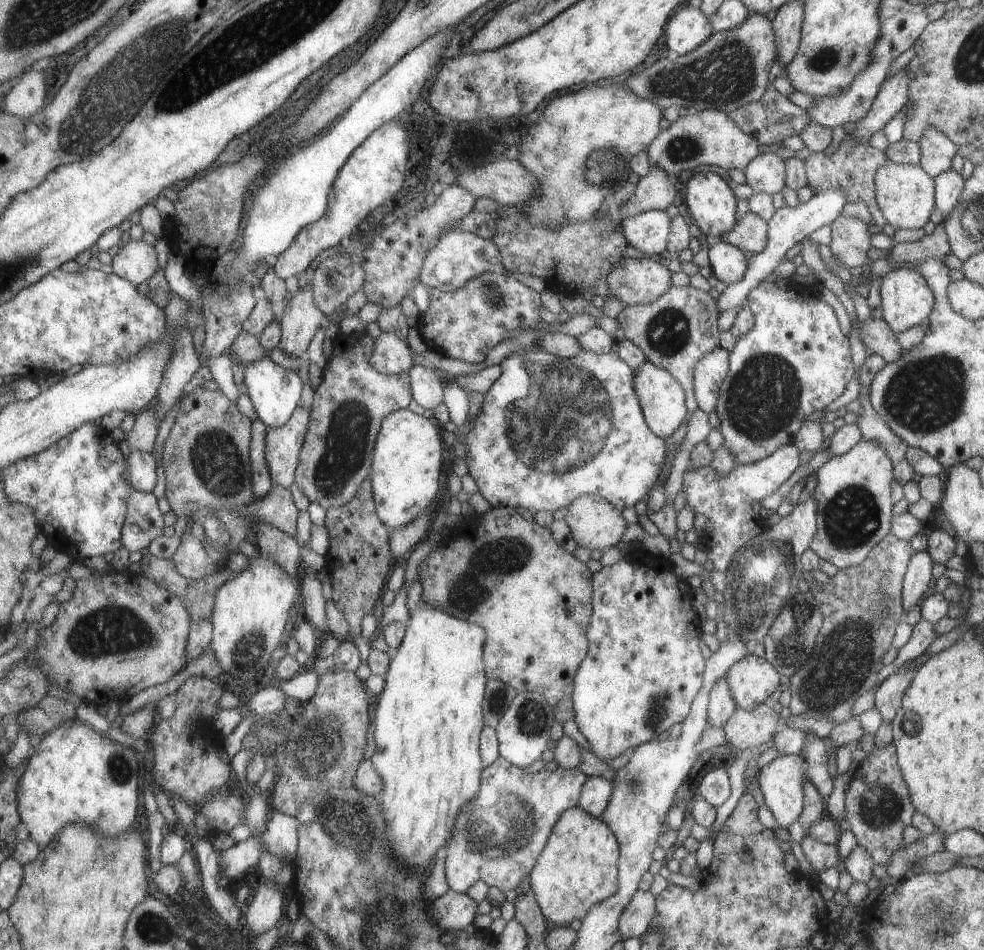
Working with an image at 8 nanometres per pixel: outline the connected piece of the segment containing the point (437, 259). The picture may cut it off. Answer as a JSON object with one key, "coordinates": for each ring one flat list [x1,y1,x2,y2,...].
{"coordinates":[[457,229,445,233,439,238,437,246,428,253,428,257,425,259,419,278,422,284,437,290,454,291,483,273,509,274,504,265,500,248,491,239,485,240,471,231]]}

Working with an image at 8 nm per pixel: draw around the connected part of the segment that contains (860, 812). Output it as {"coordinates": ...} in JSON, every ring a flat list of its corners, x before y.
{"coordinates":[[891,742,872,751,859,762,844,792,845,820,837,822,839,831,851,830,857,845,862,846,876,864,887,866,892,852,901,846,905,828,911,824,915,812,908,785,896,761,896,748]]}

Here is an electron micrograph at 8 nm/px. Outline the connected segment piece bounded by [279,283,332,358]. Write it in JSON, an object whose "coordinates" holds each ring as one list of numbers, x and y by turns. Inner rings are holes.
{"coordinates":[[311,283,288,300,281,324,283,332,279,347,292,358,305,355,319,328,332,331,329,315,315,302]]}

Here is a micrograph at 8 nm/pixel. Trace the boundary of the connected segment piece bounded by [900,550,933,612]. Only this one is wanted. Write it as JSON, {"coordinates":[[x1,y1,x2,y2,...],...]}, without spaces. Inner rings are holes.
{"coordinates":[[918,551,913,554,908,564,908,572,904,574,901,589,902,605,906,612,916,603,930,584,932,560,927,551]]}

